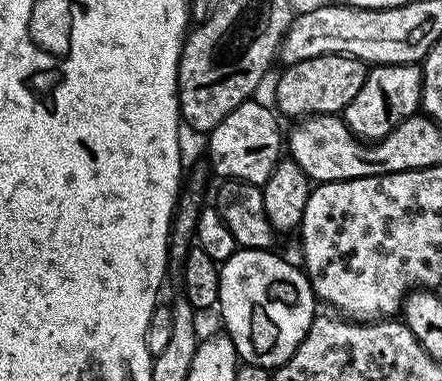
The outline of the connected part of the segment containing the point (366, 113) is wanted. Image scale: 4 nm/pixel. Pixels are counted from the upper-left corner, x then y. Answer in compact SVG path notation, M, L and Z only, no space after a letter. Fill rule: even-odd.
M419 64L374 65L367 70L364 85L360 85L360 93L348 101L340 114L353 135L363 141L373 141L384 138L404 120L419 114L421 106L422 68Z

